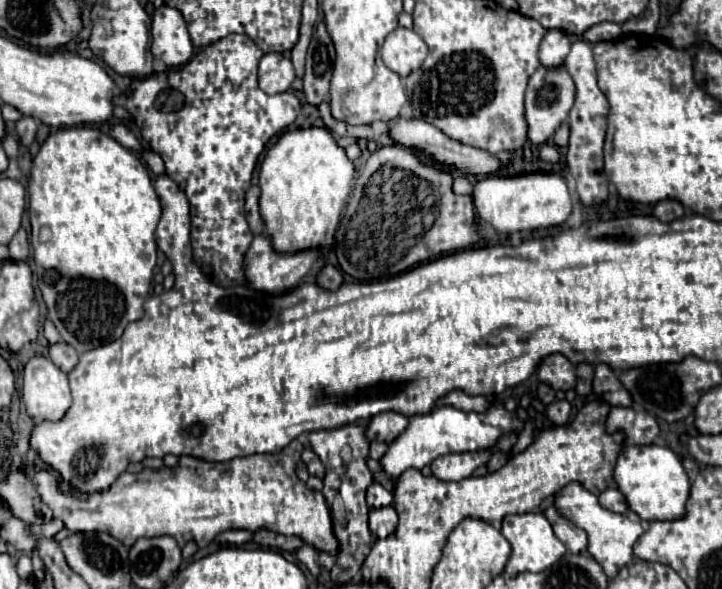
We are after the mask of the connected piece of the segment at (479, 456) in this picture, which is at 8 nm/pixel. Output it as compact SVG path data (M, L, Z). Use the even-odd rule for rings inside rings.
M462 452L462 454L446 454L436 458L430 468L432 474L440 480L464 480L468 478L478 466L486 464L490 458L488 452Z

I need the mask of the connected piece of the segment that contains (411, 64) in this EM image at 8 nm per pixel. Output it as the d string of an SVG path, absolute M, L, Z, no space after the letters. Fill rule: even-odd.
M402 26L388 34L380 50L382 62L400 78L406 78L410 72L418 70L426 54L428 46L424 46L424 40L414 30Z

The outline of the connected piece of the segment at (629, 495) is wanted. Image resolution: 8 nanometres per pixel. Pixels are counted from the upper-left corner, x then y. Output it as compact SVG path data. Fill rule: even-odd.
M624 446L616 468L614 480L626 496L628 506L642 520L678 520L686 514L686 500L690 496L690 480L680 458L664 446Z

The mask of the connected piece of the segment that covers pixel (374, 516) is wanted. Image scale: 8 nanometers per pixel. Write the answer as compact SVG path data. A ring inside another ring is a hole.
M392 506L372 508L368 514L368 522L370 522L370 532L374 538L386 538L388 534L392 534L392 530L396 530L398 516Z

